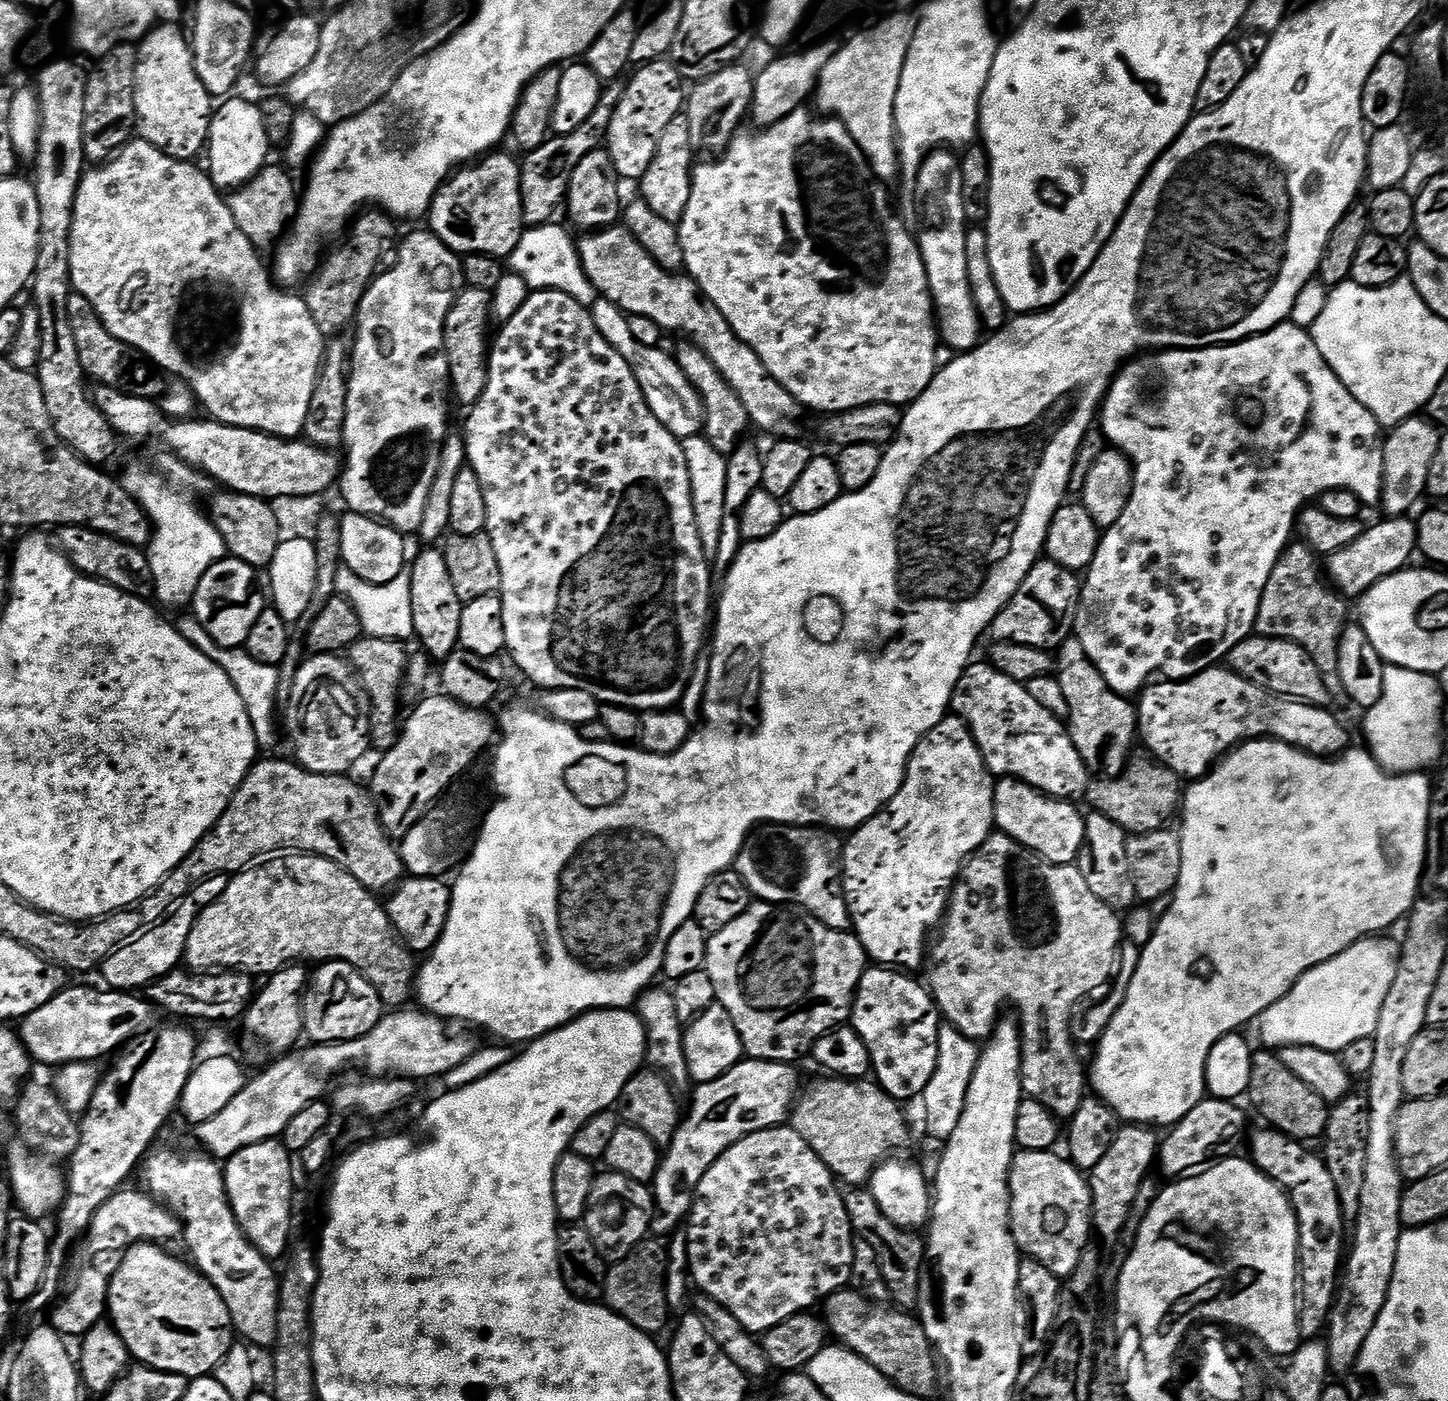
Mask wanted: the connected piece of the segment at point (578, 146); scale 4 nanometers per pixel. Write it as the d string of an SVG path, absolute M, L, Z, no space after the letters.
M609 83L601 91L600 101L594 114L590 114L590 118L586 118L586 122L578 126L578 130L570 130L570 134L561 136L553 135L542 146L538 146L523 157L524 160L520 164L520 197L524 222L528 228L536 228L549 223L555 217L552 215L559 208L561 211L568 195L572 171L576 169L578 162L582 162L586 154L597 151L607 141L610 118L614 118L614 110L623 93L623 83Z

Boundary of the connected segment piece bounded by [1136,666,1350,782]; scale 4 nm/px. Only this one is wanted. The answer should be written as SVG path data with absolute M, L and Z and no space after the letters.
M1224 666L1207 668L1186 680L1156 683L1139 693L1138 736L1153 752L1149 753L1184 782L1208 775L1221 757L1246 740L1281 740L1325 758L1341 755L1350 744L1347 730L1327 707L1276 696Z

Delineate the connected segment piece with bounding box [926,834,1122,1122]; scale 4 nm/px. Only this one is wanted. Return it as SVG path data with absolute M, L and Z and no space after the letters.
M993 834L964 861L964 866L952 885L942 923L939 925L935 936L926 952L926 969L928 968L926 987L931 992L941 1017L951 1027L958 1029L966 1038L984 1042L991 1036L993 1027L1001 1015L1001 1013L999 1014L1000 1007L1009 1000L1016 1007L1017 1014L1020 1015L1020 1020L1018 1019L1020 1032L1020 1086L1023 1095L1029 1100L1040 1102L1046 1110L1052 1112L1052 1115L1061 1121L1067 1122L1071 1120L1075 1112L1080 1109L1080 1103L1086 1099L1086 1076L1085 1073L1083 1076L1080 1064L1076 1061L1078 1048L1072 1038L1072 1007L1079 1000L1086 999L1091 992L1098 991L1117 971L1118 953L1122 948L1121 917L1113 908L1106 906L1106 902L1098 902L1098 898L1094 898L1094 894L1090 894L1090 886L1086 886L1086 878L1082 878L1080 869L1076 864L1042 862L1036 853L1029 852L1027 848L1023 848L1021 844L1014 842L1010 837L1003 834Z

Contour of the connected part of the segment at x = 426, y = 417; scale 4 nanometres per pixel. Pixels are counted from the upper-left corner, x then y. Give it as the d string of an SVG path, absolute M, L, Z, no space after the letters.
M412 232L404 241L399 241L400 249L396 252L396 261L392 269L381 271L360 303L356 312L354 329L356 328L356 341L350 344L350 363L348 365L348 389L346 390L346 418L344 419L344 439L342 441L342 471L338 481L338 489L344 495L348 512L357 512L363 516L379 518L391 528L401 534L419 533L422 526L422 514L426 510L426 494L430 494L430 482L434 482L434 470L438 470L440 448L449 435L448 429L448 400L450 404L450 385L448 383L448 359L444 357L444 323L446 314L450 314L450 306L456 300L456 295L465 287L464 269L462 260L457 253L451 252L433 232Z

